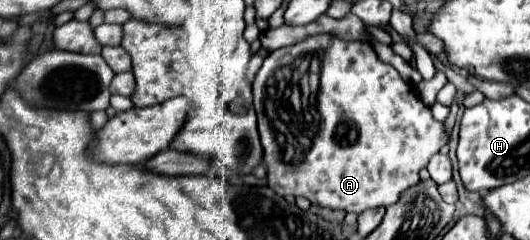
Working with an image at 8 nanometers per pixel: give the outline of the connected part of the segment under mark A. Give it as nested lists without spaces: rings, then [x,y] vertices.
[[[317,33],[311,37],[305,37],[303,41],[281,47],[271,51],[261,69],[255,73],[253,79],[253,97],[255,97],[255,111],[257,111],[257,123],[259,123],[259,135],[261,145],[265,149],[265,167],[269,169],[269,187],[279,195],[293,195],[293,197],[307,197],[311,203],[317,203],[321,207],[329,209],[343,209],[351,213],[361,213],[373,207],[389,207],[395,205],[401,197],[401,193],[413,185],[419,183],[419,171],[429,163],[429,157],[437,155],[443,145],[449,143],[449,133],[445,131],[445,123],[437,121],[431,115],[431,109],[421,103],[415,89],[401,79],[401,75],[387,63],[383,63],[369,41],[345,41],[339,35],[333,33]]]

